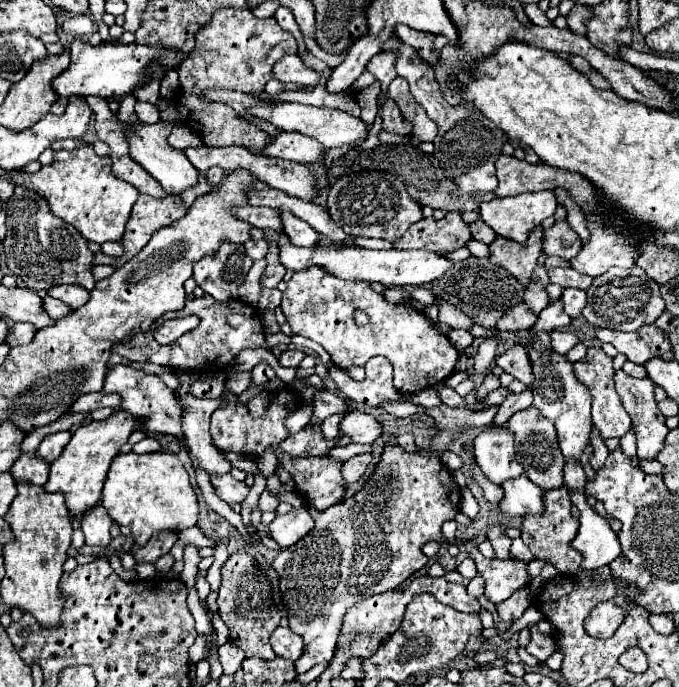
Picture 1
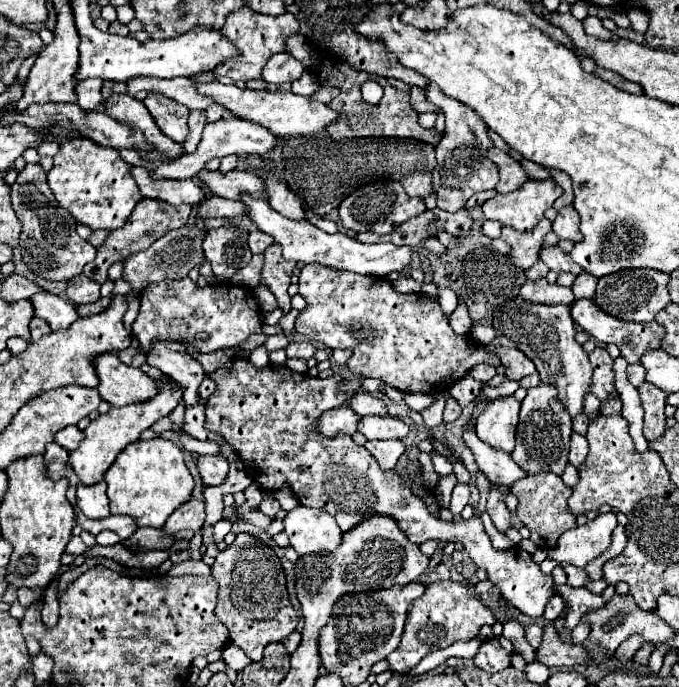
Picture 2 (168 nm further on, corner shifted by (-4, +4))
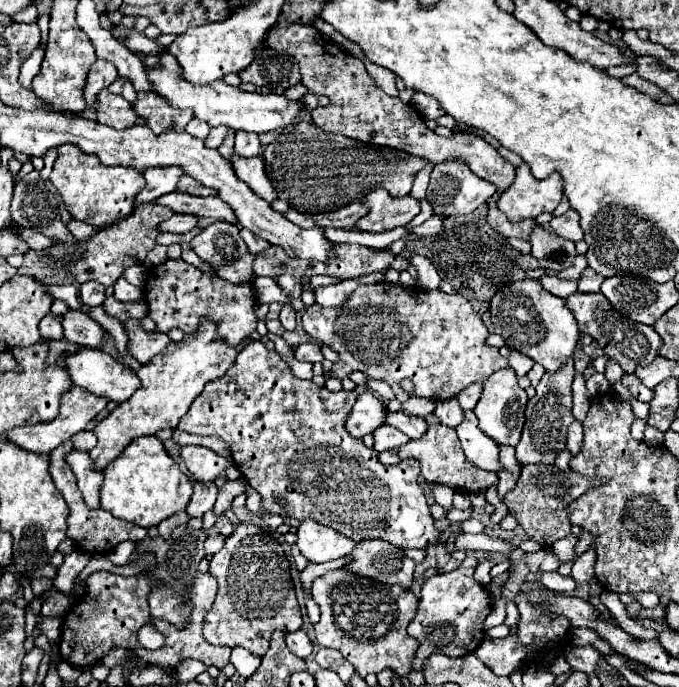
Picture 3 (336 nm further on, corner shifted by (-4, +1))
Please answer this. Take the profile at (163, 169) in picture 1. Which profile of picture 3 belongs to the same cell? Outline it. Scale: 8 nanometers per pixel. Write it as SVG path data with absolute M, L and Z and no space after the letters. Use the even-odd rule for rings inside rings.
M103 90L103 94L99 94L97 122L103 122L115 128L125 128L133 124L145 124L145 118L141 118L123 96Z

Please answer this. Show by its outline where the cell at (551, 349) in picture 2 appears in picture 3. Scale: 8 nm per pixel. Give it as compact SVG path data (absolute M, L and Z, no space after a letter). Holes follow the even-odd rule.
M525 278L521 282L513 282L507 286L507 290L501 290L495 294L495 298L491 298L489 312L495 334L503 336L511 350L517 350L541 364L545 372L555 374L569 358L575 356L575 348L581 336L575 314L567 308L565 300L543 290L537 280Z

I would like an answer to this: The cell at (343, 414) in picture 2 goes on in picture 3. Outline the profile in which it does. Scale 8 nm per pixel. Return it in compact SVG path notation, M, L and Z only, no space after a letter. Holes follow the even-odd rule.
M367 390L357 396L357 402L351 414L347 416L347 422L345 422L347 432L355 438L371 434L377 426L383 424L383 416L385 416L383 402L373 392Z

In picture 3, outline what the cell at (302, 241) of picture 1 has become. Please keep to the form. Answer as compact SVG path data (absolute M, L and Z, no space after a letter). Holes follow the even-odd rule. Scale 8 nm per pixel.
M233 154L233 170L235 174L257 194L261 196L267 204L273 204L277 200L277 190L273 188L267 172L265 172L265 162L261 156L253 158L239 158Z

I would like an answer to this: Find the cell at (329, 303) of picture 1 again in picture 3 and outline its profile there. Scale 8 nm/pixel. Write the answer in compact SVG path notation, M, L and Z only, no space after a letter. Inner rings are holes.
M379 282L379 284L361 284L351 294L343 308L323 308L317 302L309 306L301 316L303 330L317 342L339 352L339 362L333 366L333 374L337 378L349 376L355 370L361 370L369 378L385 380L399 402L409 400L409 392L401 388L401 380L413 382L413 396L429 398L429 400L449 400L459 394L465 386L473 382L485 382L495 370L507 368L507 360L499 354L497 348L485 344L487 326L481 316L473 312L471 302L461 294L445 294L441 290L421 290L405 288L401 284Z

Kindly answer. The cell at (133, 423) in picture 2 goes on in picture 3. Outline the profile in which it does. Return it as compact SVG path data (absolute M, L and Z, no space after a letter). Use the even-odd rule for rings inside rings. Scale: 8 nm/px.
M203 320L195 334L187 334L181 342L173 342L163 354L155 356L137 372L141 388L95 426L93 432L99 442L95 448L89 450L93 468L103 470L109 464L109 460L117 458L123 452L123 448L137 436L151 436L157 430L175 428L181 416L189 410L191 402L203 390L203 386L223 376L233 364L235 356L237 350L219 340L215 324L211 320Z

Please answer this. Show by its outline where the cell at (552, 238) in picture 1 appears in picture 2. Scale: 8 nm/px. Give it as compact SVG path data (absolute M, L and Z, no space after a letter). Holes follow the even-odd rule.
M571 205L569 207L563 207L557 213L557 219L553 221L553 231L559 235L559 239L571 239L575 243L581 241L579 215L577 215L577 211Z

